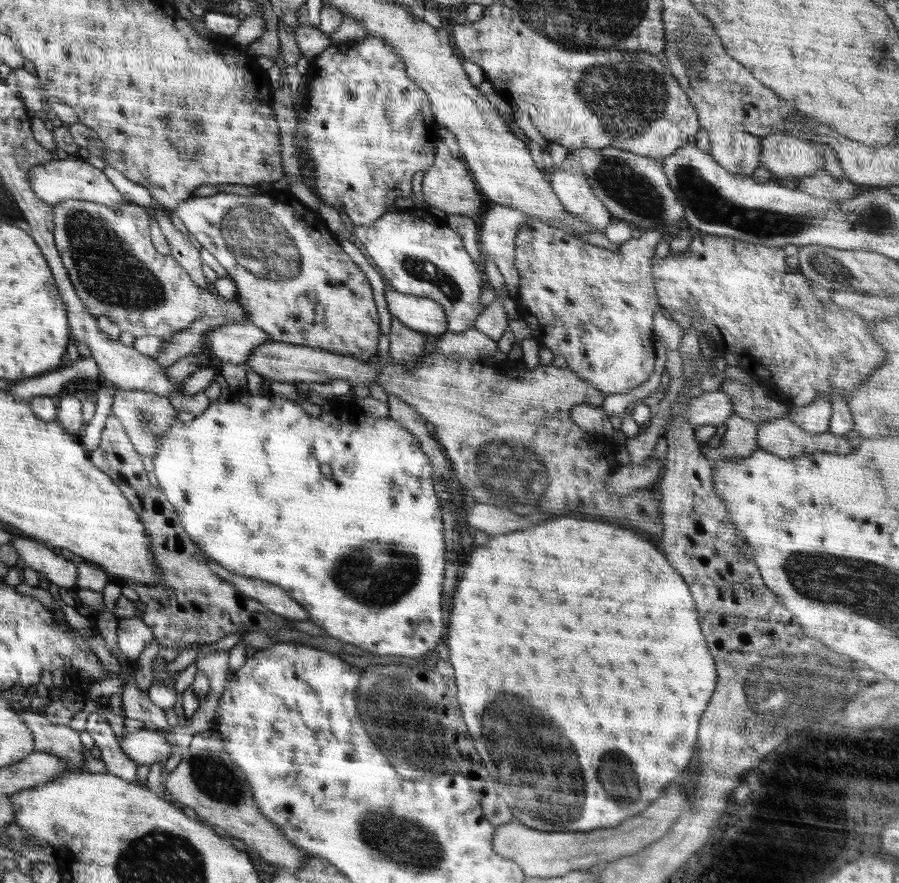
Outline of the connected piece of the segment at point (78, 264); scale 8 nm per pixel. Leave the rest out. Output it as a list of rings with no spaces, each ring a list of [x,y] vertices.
[[[72,199],[56,203],[54,210],[56,246],[60,246],[60,254],[64,254],[62,260],[64,266],[68,266],[68,274],[72,274],[76,295],[97,318],[106,316],[135,337],[174,336],[204,316],[225,316],[234,323],[249,320],[248,313],[238,302],[224,302],[224,298],[216,296],[211,287],[206,290],[198,288],[172,257],[154,249],[150,237],[152,214],[144,206],[126,200],[122,206],[112,208],[97,202]]]

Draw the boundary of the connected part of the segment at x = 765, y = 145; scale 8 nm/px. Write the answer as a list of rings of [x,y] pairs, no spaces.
[[[782,133],[767,134],[760,140],[759,163],[760,168],[766,168],[777,178],[792,176],[808,178],[813,172],[824,169],[825,159],[822,158],[822,151],[819,145],[784,135]]]

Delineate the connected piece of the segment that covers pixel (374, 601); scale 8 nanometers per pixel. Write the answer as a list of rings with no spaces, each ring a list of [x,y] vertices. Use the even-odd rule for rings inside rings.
[[[267,391],[265,394],[252,395],[246,393],[244,396],[240,396],[239,400],[236,398],[234,401],[230,400],[217,400],[209,403],[209,407],[202,413],[195,417],[192,421],[182,423],[179,420],[170,425],[170,428],[160,437],[159,444],[157,444],[156,454],[153,456],[154,470],[153,473],[158,479],[158,488],[165,494],[167,502],[176,510],[178,518],[180,519],[183,529],[189,534],[192,542],[212,560],[215,560],[218,564],[221,564],[226,570],[235,572],[240,576],[246,578],[258,578],[261,581],[266,581],[283,588],[296,602],[300,603],[300,606],[304,607],[310,615],[310,620],[315,622],[322,629],[328,633],[328,637],[341,640],[345,643],[350,643],[366,650],[366,652],[372,654],[382,654],[382,656],[409,656],[419,657],[424,654],[436,650],[436,645],[441,644],[442,632],[444,632],[444,622],[442,622],[442,580],[444,580],[444,567],[445,562],[445,548],[444,539],[446,536],[443,534],[443,515],[442,506],[439,498],[436,498],[436,491],[434,482],[432,482],[432,467],[429,462],[429,457],[421,451],[418,441],[415,439],[411,432],[408,432],[399,422],[394,419],[388,418],[373,418],[368,416],[364,420],[364,416],[358,419],[347,419],[346,424],[343,423],[343,417],[338,412],[330,412],[321,414],[319,418],[314,418],[309,415],[301,406],[288,397],[284,398],[282,395],[276,394],[276,392]]]

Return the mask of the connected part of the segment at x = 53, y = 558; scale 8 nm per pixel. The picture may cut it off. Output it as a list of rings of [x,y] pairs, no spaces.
[[[14,537],[11,545],[25,566],[42,573],[60,587],[74,589],[78,571],[71,560],[56,554],[54,550],[48,548],[48,545],[34,538]]]

